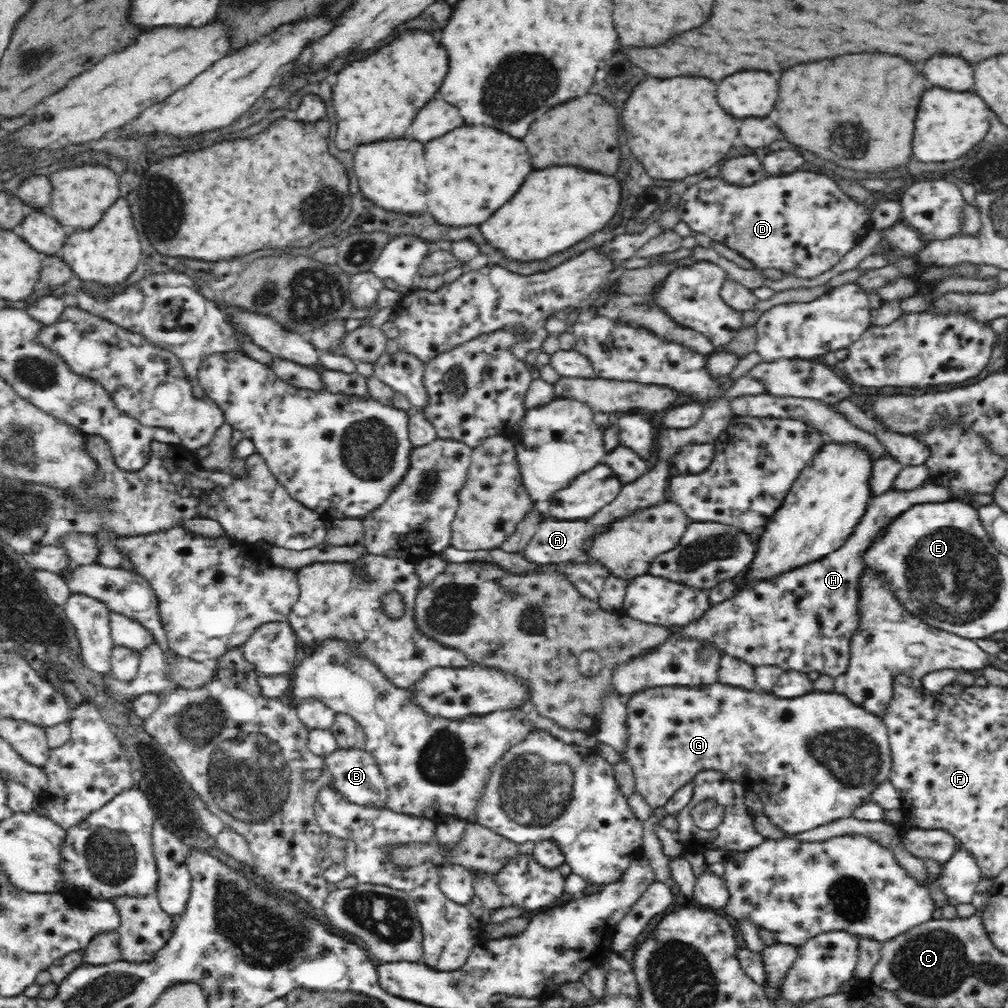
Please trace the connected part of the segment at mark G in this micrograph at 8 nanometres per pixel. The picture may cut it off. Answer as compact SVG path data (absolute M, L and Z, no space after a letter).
M715 683L701 690L692 690L685 687L652 687L631 696L628 704L628 723L630 723L630 744L628 752L623 758L628 759L630 766L634 767L635 789L642 793L652 808L661 811L663 804L684 786L701 768L718 769L738 781L749 790L754 790L764 801L764 814L779 827L788 831L801 831L816 828L834 821L854 816L856 808L870 801L872 792L884 781L888 781L892 772L892 751L889 743L889 734L885 722L879 714L869 711L866 707L856 704L844 693L815 691L804 693L802 696L792 698L774 699L772 696L762 694L758 690L742 690L742 688L728 688L728 685Z

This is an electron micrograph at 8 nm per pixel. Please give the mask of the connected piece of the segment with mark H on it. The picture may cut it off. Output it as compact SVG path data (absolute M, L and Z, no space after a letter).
M926 484L910 492L890 490L882 496L876 496L872 506L859 518L848 540L822 556L820 560L788 572L780 579L771 581L767 586L746 588L736 595L718 604L710 605L700 616L692 618L686 624L666 625L667 638L670 640L695 640L708 643L720 655L728 655L743 660L753 667L776 665L785 671L801 673L819 672L836 677L844 672L848 664L849 633L856 624L857 584L866 563L868 552L886 536L888 528L894 524L912 505L928 501L947 501L949 492L944 488Z

